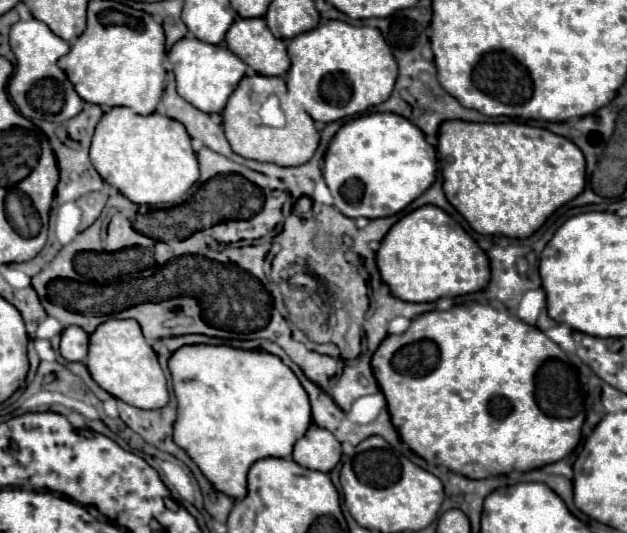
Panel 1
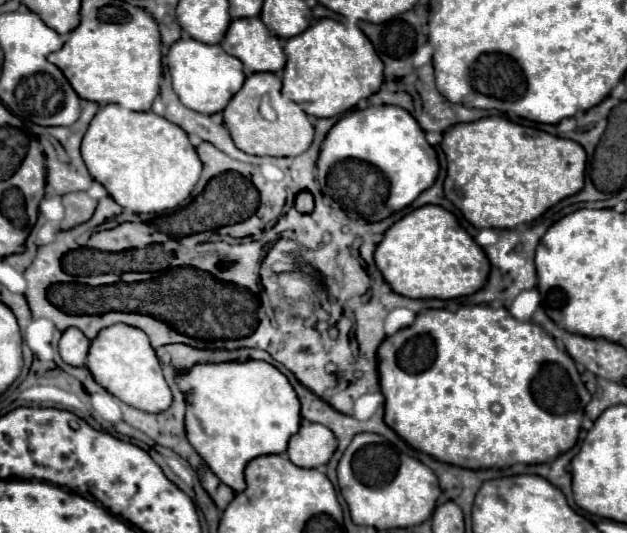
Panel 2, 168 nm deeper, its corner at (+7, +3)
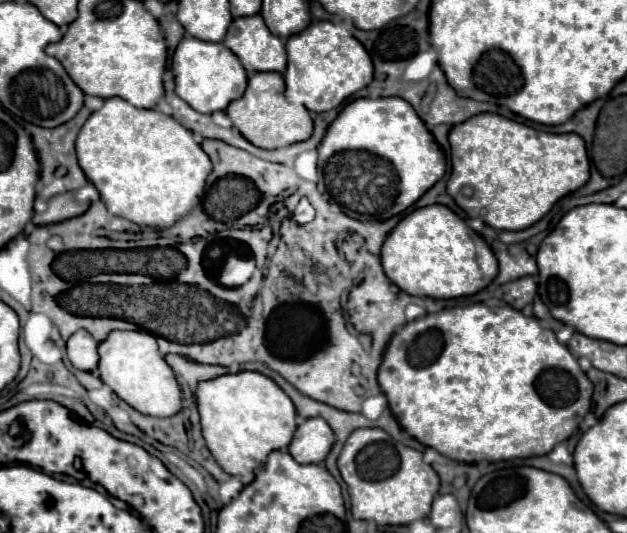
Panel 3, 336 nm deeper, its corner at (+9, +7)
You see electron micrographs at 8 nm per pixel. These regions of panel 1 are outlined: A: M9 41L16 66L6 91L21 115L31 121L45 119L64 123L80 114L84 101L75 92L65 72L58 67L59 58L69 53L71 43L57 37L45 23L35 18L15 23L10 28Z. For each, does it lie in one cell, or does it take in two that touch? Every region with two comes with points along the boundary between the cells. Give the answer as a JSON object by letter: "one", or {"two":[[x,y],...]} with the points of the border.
{"A":"one"}

